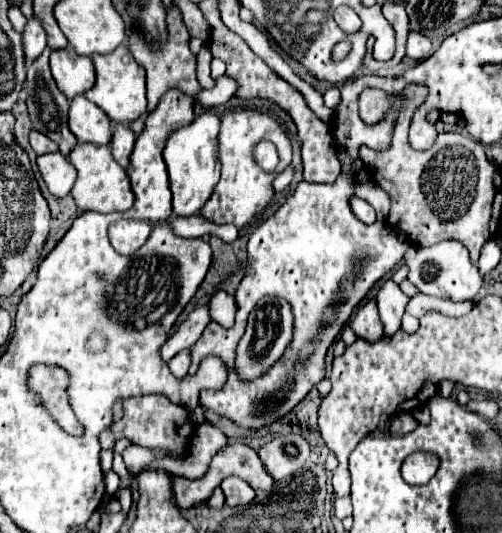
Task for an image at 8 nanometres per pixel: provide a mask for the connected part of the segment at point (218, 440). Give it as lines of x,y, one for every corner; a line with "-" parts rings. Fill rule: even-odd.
204,423
198,427
194,439
192,439
192,449
190,455
182,461
174,461
174,459
164,458
154,460
144,471
149,469
168,469
174,475
180,477
204,477
206,469
212,461
212,457
228,443
226,435
216,429
210,423

